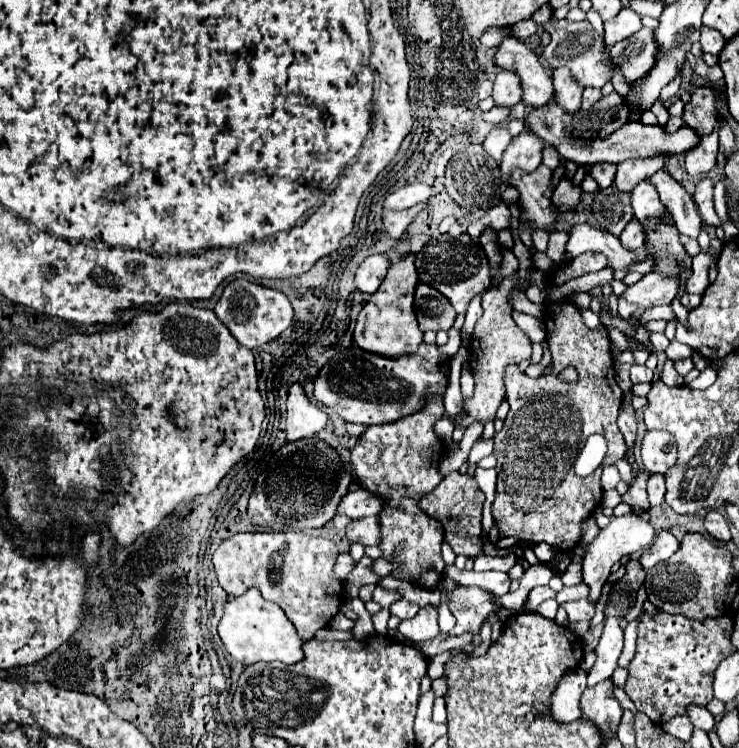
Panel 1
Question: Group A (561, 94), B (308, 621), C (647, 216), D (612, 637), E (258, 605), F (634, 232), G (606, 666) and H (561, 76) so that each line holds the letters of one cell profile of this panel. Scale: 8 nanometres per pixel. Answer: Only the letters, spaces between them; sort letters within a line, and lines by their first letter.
A H
B
C
D G
E
F

